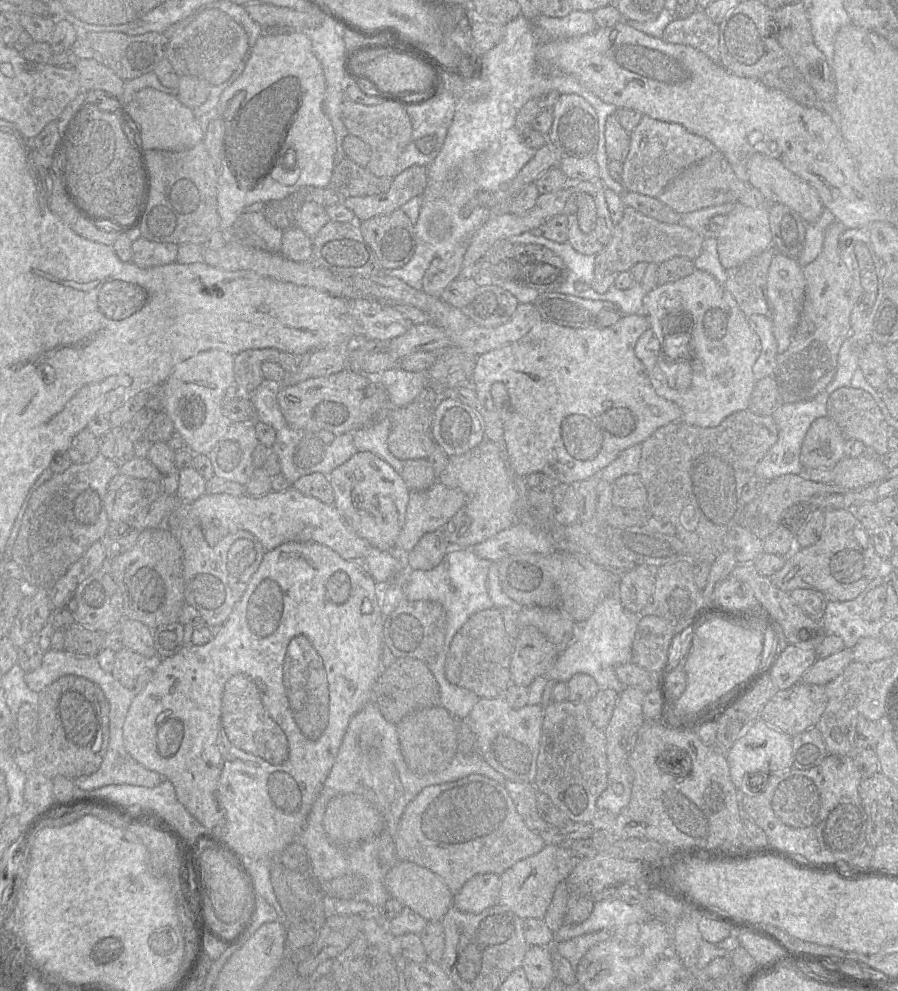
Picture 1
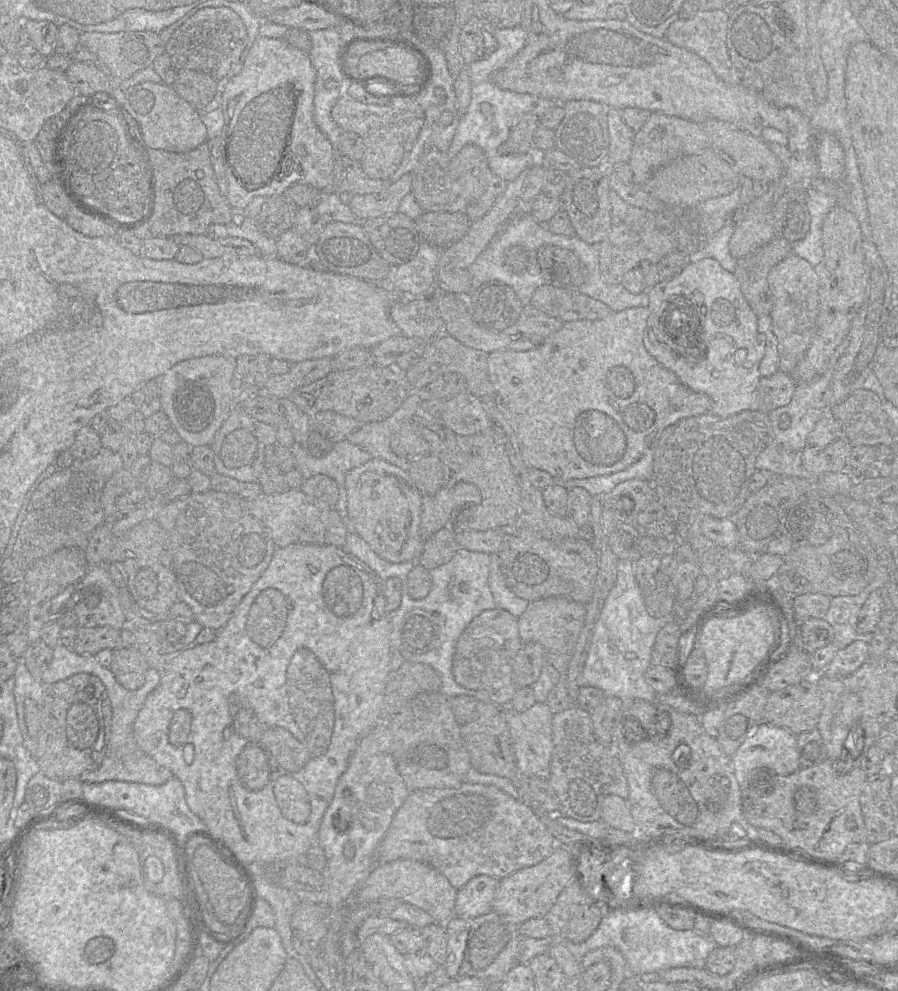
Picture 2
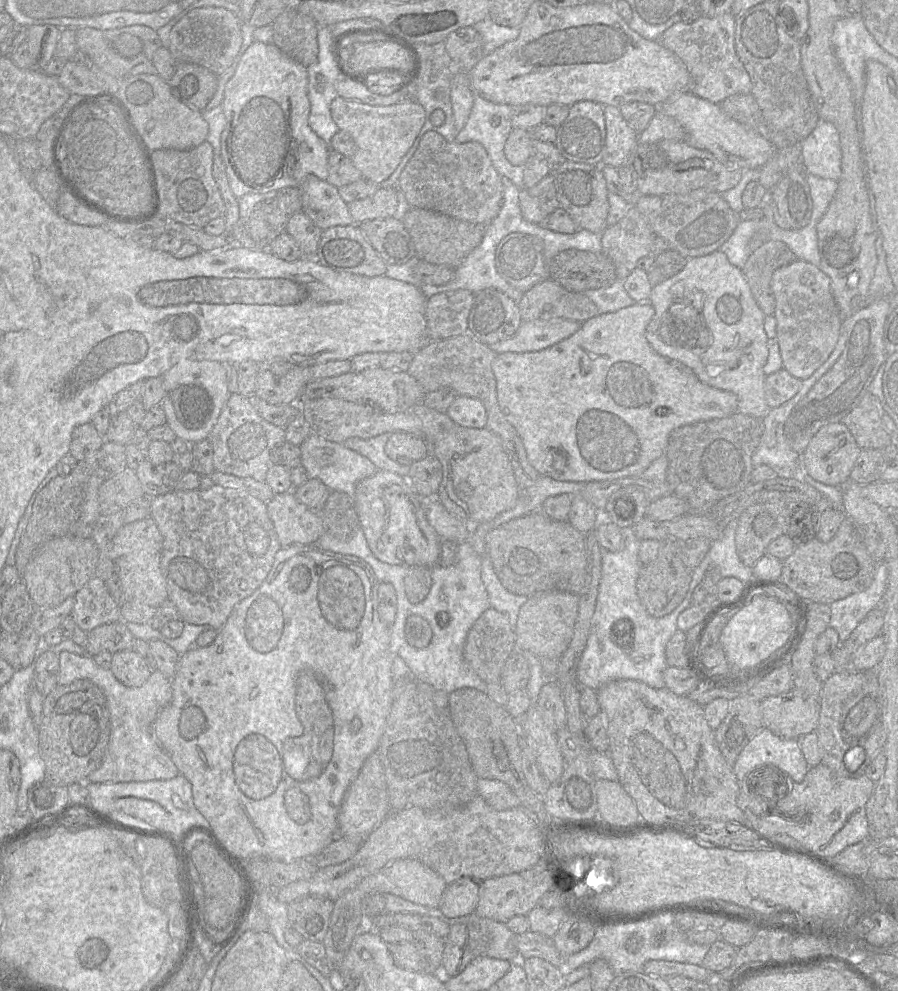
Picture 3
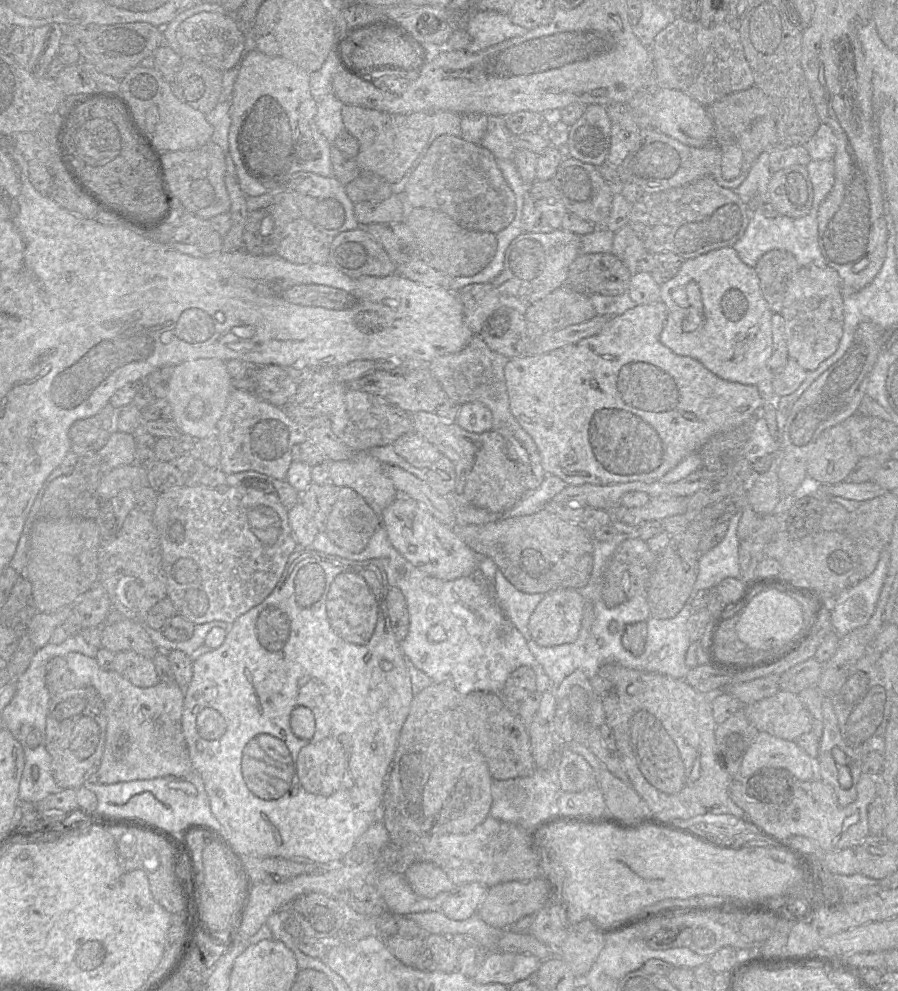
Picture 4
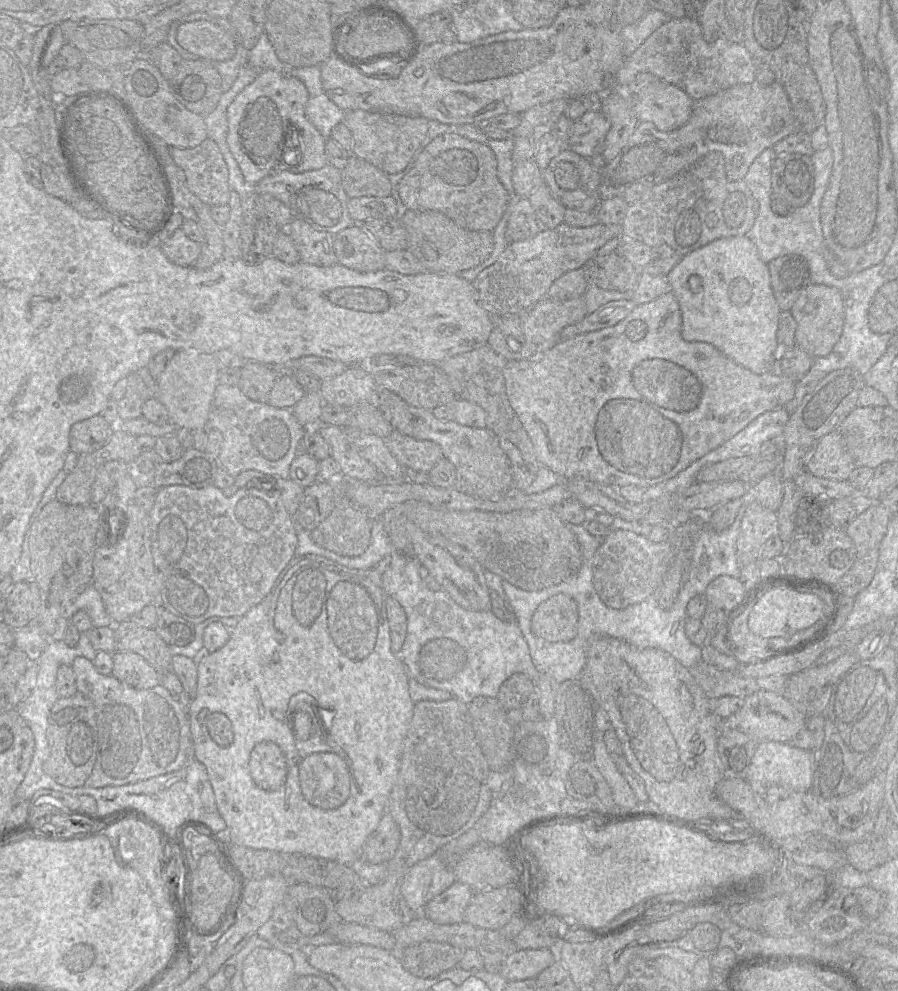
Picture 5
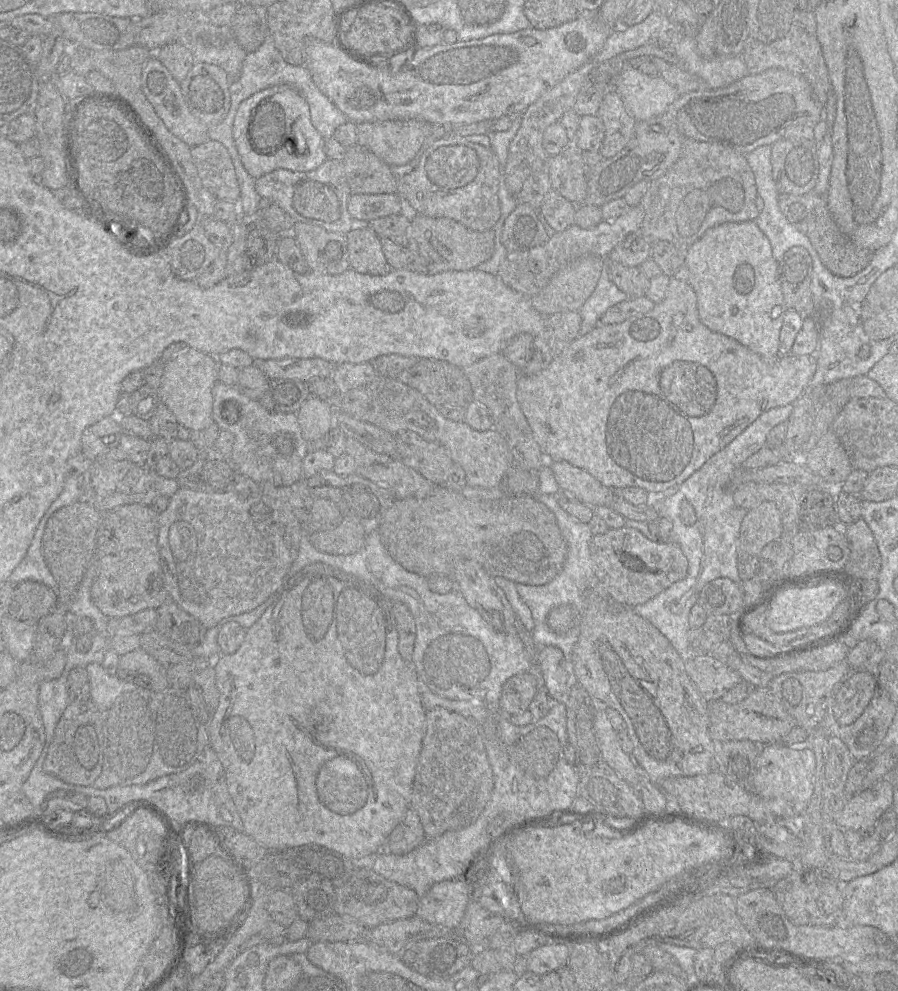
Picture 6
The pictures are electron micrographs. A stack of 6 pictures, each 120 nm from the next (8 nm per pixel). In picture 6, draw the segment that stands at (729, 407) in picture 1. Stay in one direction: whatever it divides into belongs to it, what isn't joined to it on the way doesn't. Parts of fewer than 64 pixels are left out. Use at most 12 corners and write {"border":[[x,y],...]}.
{"border":[[756,222],[684,255],[701,322],[765,359],[788,309]]}

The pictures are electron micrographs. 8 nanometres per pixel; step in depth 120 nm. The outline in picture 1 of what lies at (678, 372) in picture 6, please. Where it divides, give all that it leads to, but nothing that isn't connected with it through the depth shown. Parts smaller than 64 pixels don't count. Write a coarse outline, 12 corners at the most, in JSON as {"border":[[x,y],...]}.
{"border":[[540,320],[470,385],[508,465],[594,476],[681,419],[635,344]]}

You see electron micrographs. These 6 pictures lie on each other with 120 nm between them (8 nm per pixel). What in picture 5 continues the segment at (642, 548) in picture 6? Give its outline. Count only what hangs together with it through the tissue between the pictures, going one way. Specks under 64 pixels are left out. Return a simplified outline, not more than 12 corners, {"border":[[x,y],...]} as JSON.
{"border":[[611,529],[594,555],[594,588],[626,608],[653,594],[670,542]]}

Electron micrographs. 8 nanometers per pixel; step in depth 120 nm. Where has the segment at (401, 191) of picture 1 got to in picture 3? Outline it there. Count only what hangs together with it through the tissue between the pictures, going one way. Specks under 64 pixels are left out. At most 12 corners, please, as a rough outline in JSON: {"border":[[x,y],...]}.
{"border":[[397,188],[349,204],[355,224],[394,217]]}

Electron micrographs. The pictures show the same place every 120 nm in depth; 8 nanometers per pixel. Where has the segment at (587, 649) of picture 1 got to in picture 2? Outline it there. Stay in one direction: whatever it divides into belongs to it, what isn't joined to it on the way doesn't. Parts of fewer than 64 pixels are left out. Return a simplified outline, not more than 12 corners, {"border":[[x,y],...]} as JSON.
{"border":[[634,562],[617,576],[577,678],[625,702],[656,701],[645,680],[658,632]]}

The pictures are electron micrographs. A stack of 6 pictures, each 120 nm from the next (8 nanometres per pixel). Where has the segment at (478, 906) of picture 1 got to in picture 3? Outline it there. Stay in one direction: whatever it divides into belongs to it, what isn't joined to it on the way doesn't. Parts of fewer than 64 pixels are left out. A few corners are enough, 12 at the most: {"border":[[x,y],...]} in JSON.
{"border":[[463,878],[448,885],[441,918],[474,915],[483,880]]}

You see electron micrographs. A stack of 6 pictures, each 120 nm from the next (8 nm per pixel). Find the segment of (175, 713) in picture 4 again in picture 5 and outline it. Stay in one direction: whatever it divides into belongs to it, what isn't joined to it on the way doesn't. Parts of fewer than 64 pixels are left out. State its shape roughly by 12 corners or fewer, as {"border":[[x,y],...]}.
{"border":[[74,659],[97,709],[84,786],[136,783],[195,759],[187,707]]}

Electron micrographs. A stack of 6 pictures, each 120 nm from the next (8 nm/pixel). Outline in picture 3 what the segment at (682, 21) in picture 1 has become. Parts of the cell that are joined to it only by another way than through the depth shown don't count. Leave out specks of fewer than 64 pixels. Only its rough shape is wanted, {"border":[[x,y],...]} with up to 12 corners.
{"border":[[735,16],[678,22],[659,42],[686,64],[690,93],[751,93]]}

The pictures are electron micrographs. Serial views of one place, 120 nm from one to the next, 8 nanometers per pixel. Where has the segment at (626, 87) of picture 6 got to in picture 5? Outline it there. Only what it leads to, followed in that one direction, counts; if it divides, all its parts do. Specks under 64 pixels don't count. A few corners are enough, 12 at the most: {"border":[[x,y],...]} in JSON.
{"border":[[658,79],[630,101],[640,122],[665,132],[683,126],[693,105]]}

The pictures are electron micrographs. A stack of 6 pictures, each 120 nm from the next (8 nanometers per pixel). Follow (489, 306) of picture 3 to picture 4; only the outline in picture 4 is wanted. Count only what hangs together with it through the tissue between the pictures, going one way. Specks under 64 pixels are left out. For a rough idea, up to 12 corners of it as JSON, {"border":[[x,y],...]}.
{"border":[[499,306],[478,334],[488,348],[517,357],[523,314]]}

